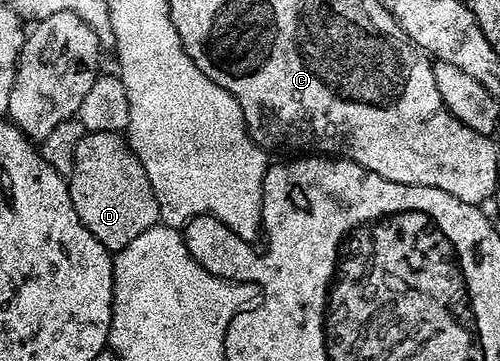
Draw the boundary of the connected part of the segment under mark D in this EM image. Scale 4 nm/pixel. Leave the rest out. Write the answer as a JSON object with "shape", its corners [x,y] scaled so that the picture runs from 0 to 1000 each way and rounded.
{"shape":[[[168,363],[146,438],[146,482],[134,499],[134,524],[146,548],[146,582],[154,582],[154,604],[162,604],[170,637],[224,704],[258,681],[274,648],[290,648],[290,637],[320,618],[298,482],[290,482],[290,460],[282,460],[262,402],[236,366]]]}

